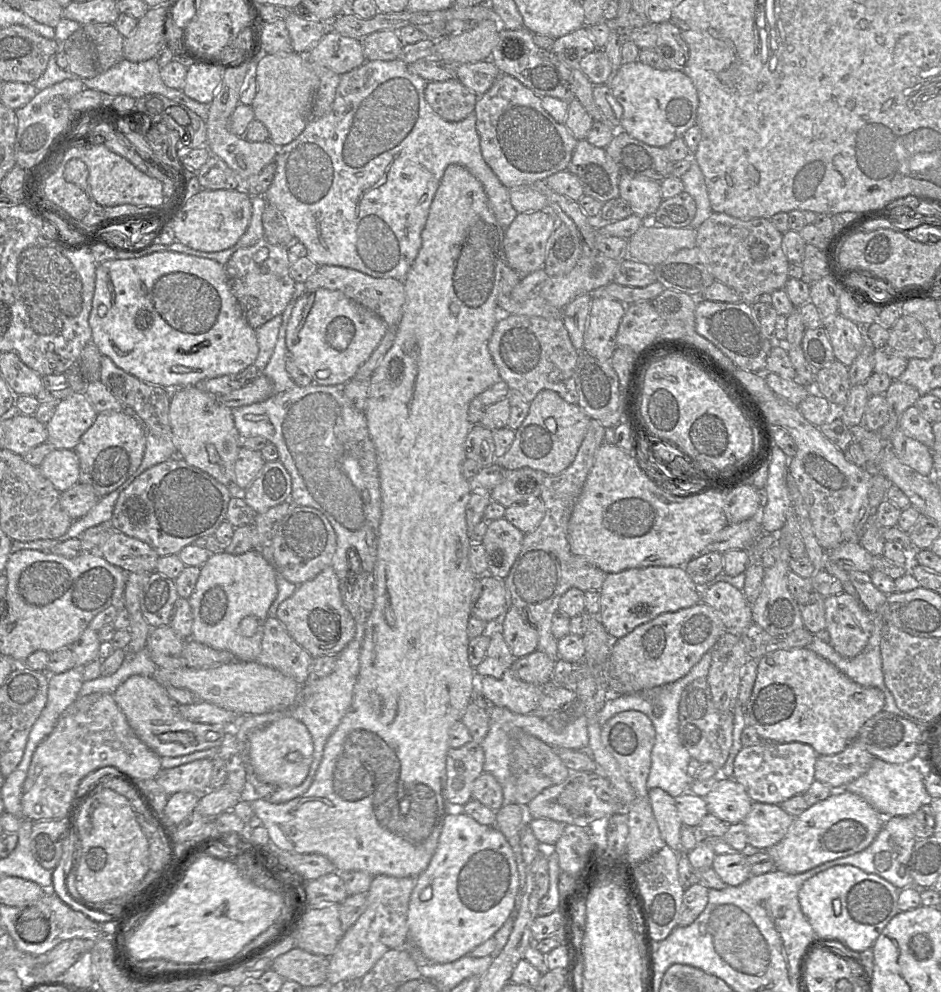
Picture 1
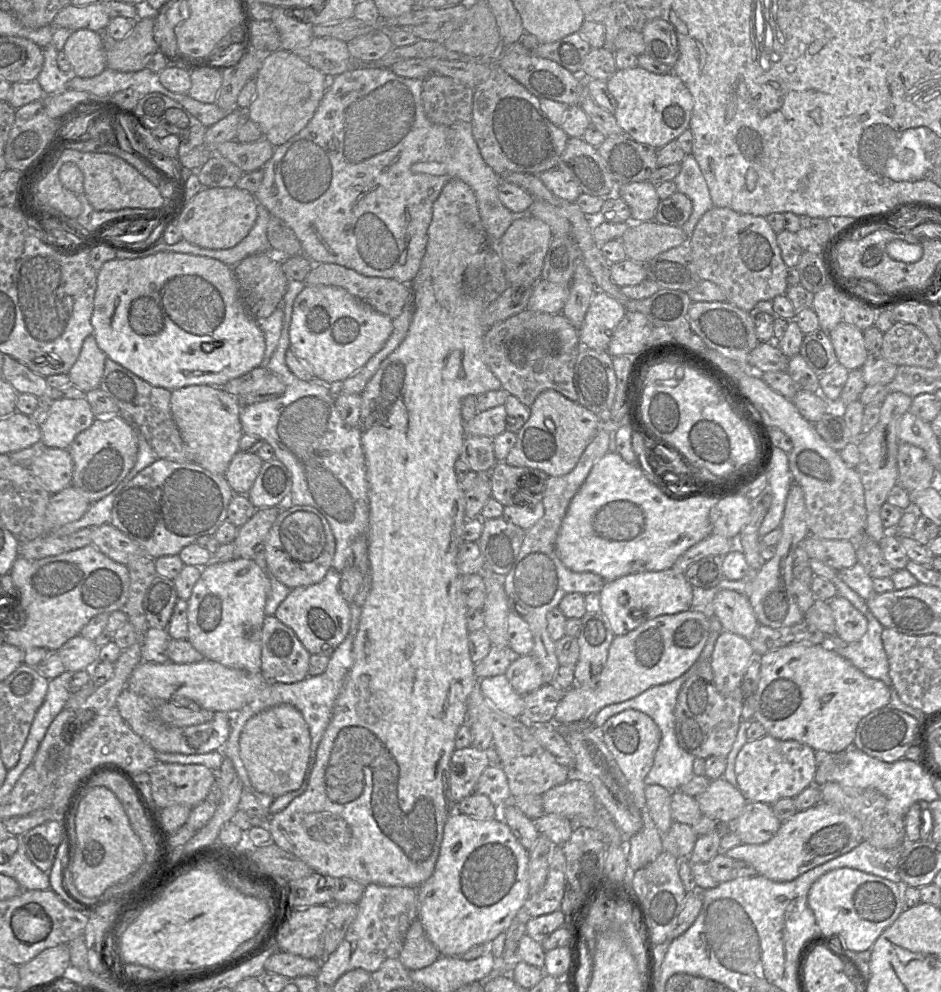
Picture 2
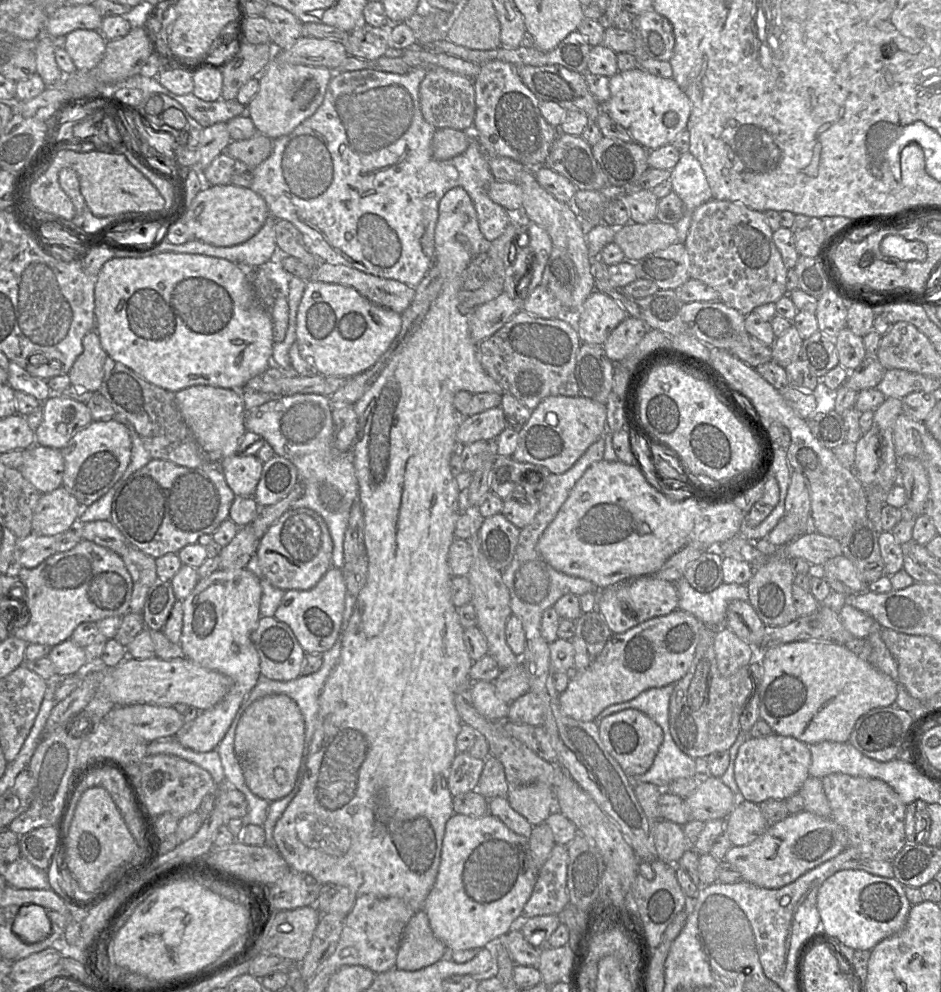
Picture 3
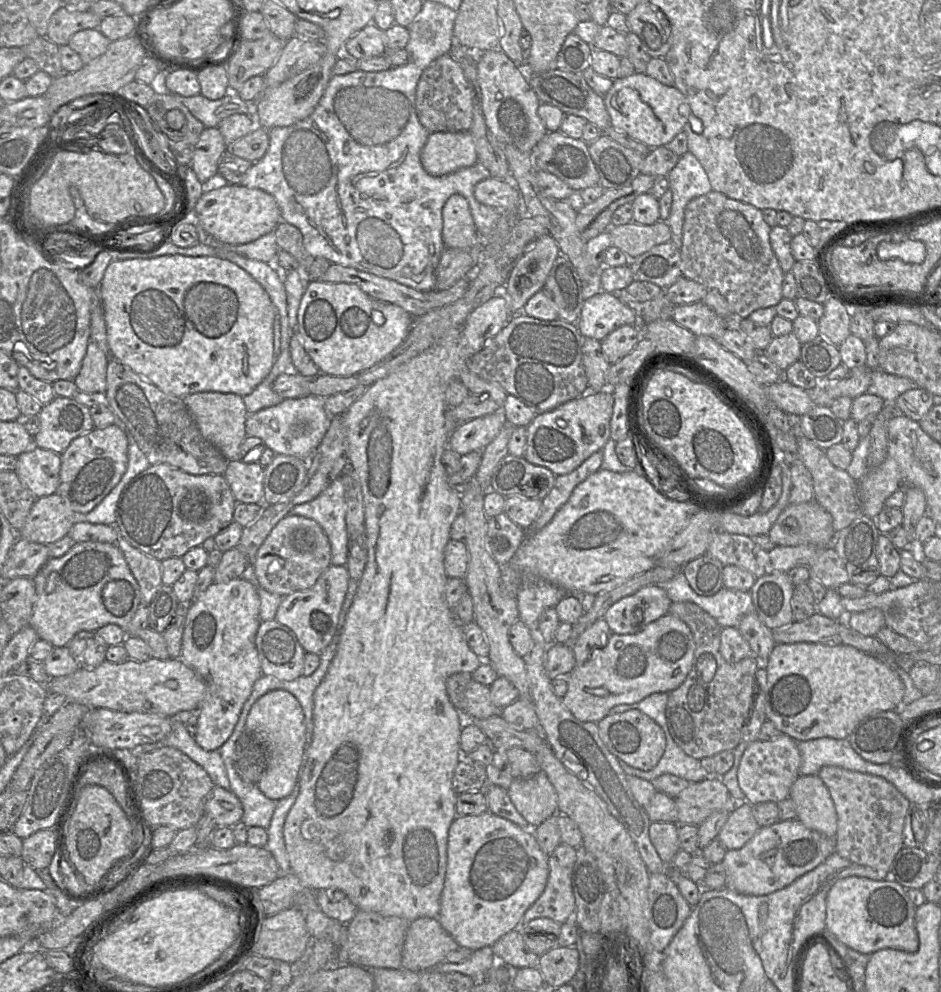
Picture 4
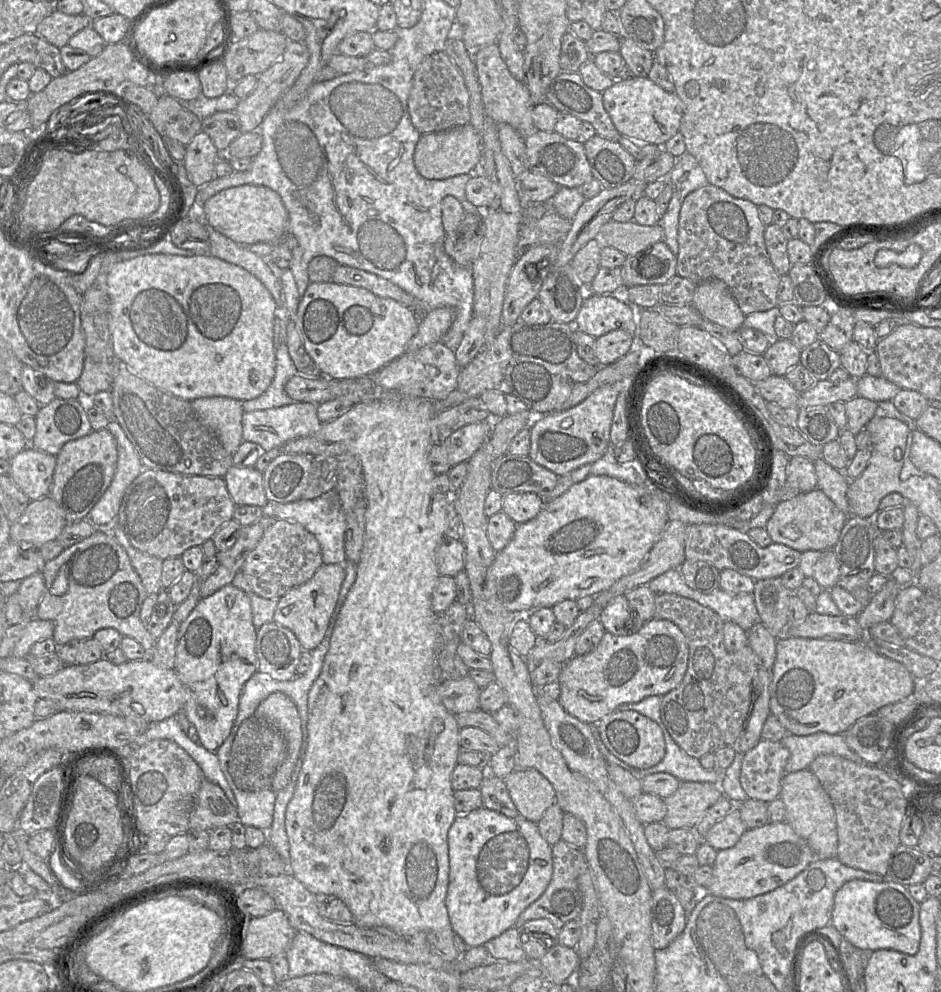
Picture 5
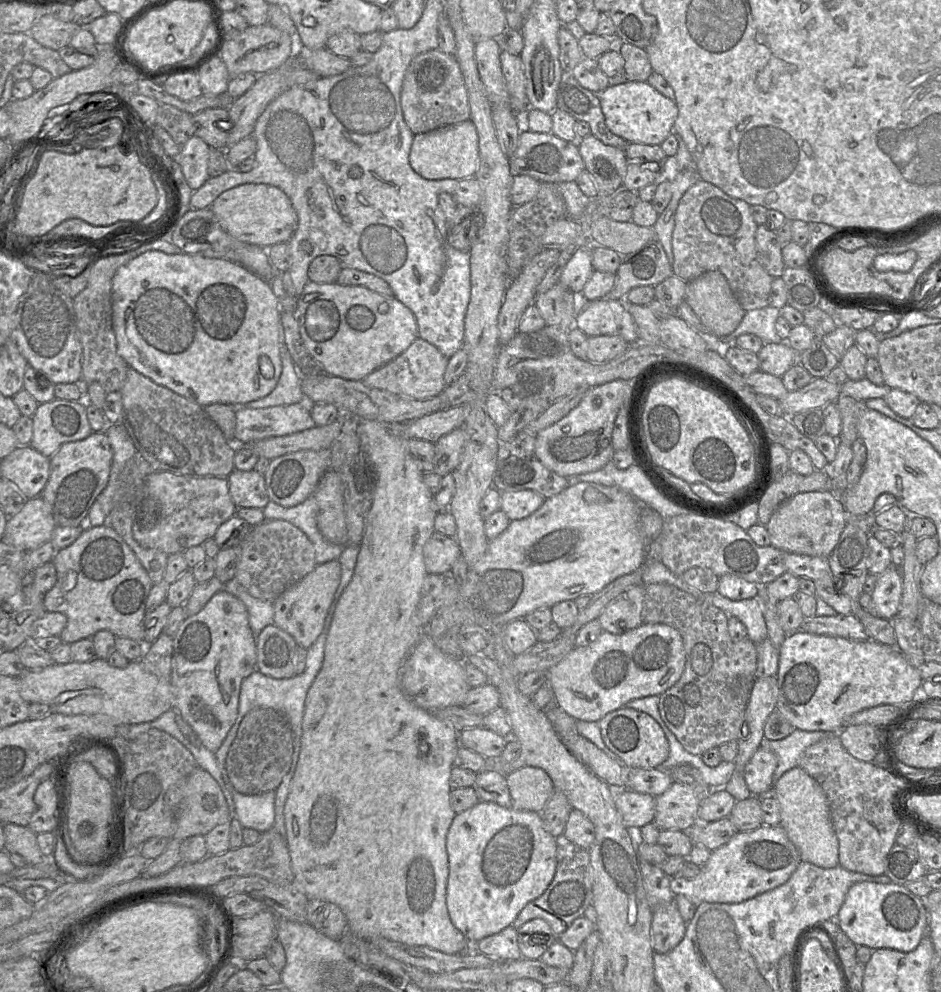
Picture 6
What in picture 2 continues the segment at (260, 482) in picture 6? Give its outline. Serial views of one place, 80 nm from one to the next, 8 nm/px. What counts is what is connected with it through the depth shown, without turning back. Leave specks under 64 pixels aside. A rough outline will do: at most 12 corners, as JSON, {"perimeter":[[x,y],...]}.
{"perimeter":[[238,451],[224,477],[235,494],[246,495],[263,460]]}

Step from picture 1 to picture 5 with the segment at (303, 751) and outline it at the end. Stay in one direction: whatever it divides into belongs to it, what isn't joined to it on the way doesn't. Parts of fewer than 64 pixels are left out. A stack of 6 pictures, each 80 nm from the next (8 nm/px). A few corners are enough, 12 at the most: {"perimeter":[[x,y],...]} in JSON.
{"perimeter":[[275,692],[254,717],[277,728],[286,758],[271,790],[289,784],[303,741],[299,712],[289,696]]}

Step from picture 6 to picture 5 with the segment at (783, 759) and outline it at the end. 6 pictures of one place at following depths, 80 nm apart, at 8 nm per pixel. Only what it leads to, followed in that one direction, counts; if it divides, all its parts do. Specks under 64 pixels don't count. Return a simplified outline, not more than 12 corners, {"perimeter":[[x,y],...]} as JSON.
{"perimeter":[[788,733],[785,774],[808,769],[823,754],[867,764],[842,734]]}

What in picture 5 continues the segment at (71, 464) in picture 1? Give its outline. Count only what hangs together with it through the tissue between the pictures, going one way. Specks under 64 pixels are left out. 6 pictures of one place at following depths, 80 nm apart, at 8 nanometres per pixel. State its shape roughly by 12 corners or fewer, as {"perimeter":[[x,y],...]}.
{"perimeter":[[30,445],[8,475],[30,500],[49,495],[56,456]]}

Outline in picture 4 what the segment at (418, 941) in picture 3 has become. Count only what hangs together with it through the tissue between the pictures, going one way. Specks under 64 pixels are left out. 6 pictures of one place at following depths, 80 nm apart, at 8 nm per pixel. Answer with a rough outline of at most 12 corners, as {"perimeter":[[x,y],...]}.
{"perimeter":[[436,919],[407,927],[401,968],[434,969],[460,948]]}

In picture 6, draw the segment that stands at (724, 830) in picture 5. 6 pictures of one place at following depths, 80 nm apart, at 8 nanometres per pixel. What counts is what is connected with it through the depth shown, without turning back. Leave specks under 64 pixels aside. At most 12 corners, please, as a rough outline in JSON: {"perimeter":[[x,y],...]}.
{"perimeter":[[729,817],[696,822],[683,830],[710,851],[739,831]]}

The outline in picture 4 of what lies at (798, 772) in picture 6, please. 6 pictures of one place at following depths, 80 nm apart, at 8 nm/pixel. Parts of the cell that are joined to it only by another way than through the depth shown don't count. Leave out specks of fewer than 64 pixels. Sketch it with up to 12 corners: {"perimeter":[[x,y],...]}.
{"perimeter":[[818,775],[790,788],[796,819],[835,838],[837,813]]}

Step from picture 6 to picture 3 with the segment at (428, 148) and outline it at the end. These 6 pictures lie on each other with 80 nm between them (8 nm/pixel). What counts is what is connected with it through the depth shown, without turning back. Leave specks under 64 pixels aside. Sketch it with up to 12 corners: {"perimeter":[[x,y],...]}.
{"perimeter":[[436,129],[432,153],[437,160],[462,154],[469,131]]}

